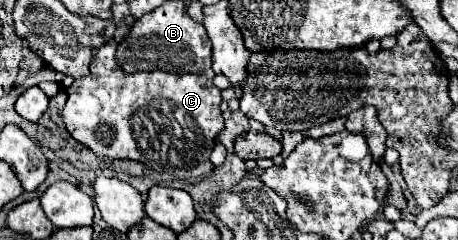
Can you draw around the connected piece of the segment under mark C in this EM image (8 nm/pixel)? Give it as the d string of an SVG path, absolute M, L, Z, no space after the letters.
M110 43L110 45L102 45L100 49L96 49L94 61L92 61L92 65L90 65L90 75L74 81L72 87L66 89L68 101L66 101L66 107L64 107L64 111L62 111L62 119L64 119L70 135L72 135L76 141L80 141L82 145L86 145L88 149L92 149L92 151L94 151L96 155L100 155L100 157L134 159L134 161L144 163L144 165L150 167L150 169L156 169L158 173L162 171L164 161L168 161L168 165L178 165L178 177L180 177L180 179L184 179L186 183L188 183L188 181L190 181L190 183L198 183L206 173L210 173L210 171L214 169L214 165L210 163L210 145L216 143L216 135L218 135L218 133L222 131L222 127L224 127L224 119L222 119L222 111L220 111L220 101L222 101L220 89L214 87L214 83L212 83L210 79L206 79L204 75L194 75L194 73L192 73L192 75L170 75L170 73L164 73L164 71L138 71L138 73L128 75L128 73L124 73L124 71L118 67L118 63L116 63L116 59L114 59L116 47L118 47L118 43Z

